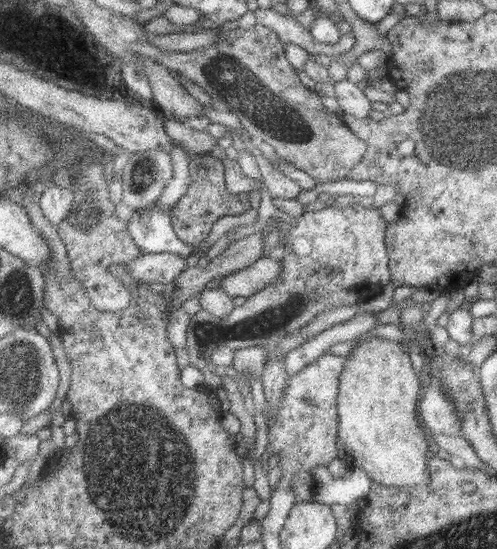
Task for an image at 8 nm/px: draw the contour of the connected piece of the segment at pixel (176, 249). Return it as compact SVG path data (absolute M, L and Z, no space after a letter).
M149 206L133 214L128 231L144 253L177 253L183 259L195 253L195 246L182 241L173 227L171 210Z

